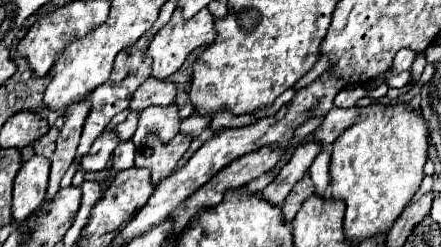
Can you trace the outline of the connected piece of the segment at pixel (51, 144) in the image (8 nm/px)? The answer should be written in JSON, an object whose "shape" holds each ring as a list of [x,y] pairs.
{"shape":[[[51,127],[51,131],[49,131],[45,137],[37,139],[37,141],[33,143],[35,153],[37,153],[37,155],[43,155],[43,157],[47,157],[47,159],[49,159],[49,157],[53,155],[53,151],[55,151],[57,135],[59,135],[59,129],[57,129],[57,127]]]}

